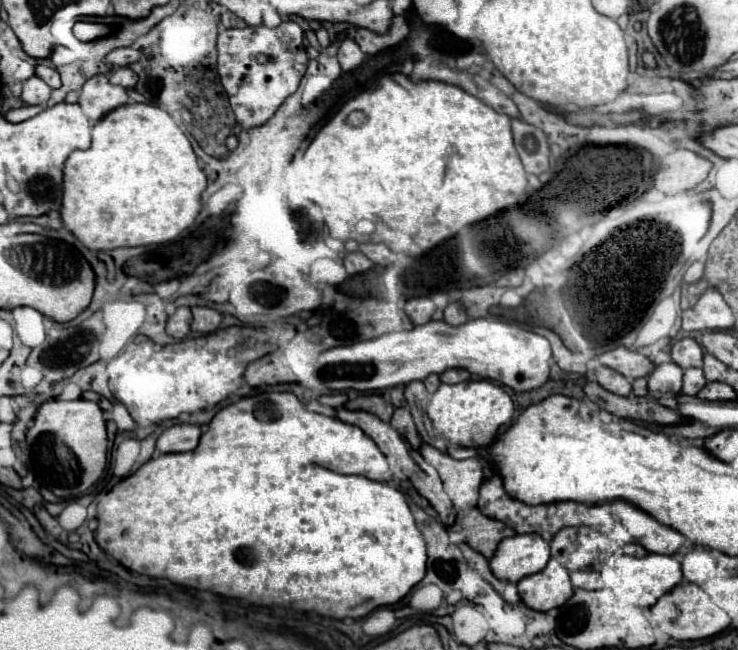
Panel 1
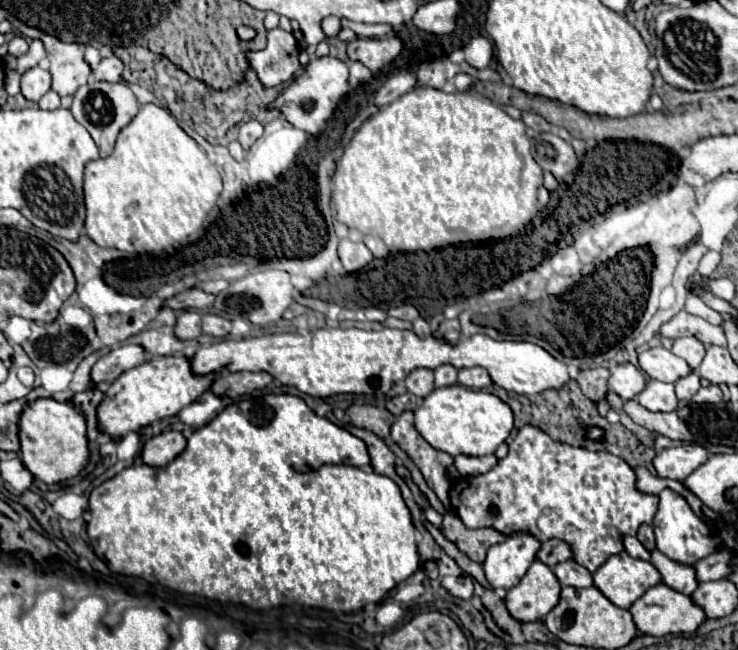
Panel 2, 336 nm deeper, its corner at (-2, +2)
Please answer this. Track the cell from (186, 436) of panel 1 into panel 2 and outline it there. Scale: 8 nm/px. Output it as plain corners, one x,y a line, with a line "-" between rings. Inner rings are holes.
166,431
146,441
140,457
150,467
164,467
170,461
174,461
184,447
186,447
186,439
182,433

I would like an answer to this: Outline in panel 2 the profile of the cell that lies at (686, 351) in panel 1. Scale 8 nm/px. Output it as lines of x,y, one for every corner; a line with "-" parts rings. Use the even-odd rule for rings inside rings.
680,337
674,341
674,347
672,347
672,353
686,359
686,363
696,371
704,359
704,345
696,339
696,337

